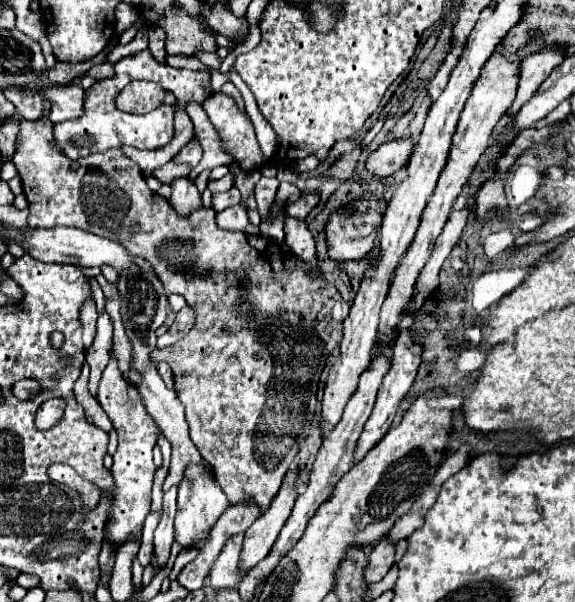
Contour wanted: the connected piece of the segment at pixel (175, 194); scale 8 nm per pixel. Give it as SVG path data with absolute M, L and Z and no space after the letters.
M189 176L183 178L175 178L171 182L171 206L181 214L181 216L189 216L193 210L197 210L201 206L201 194L195 186L195 180Z

